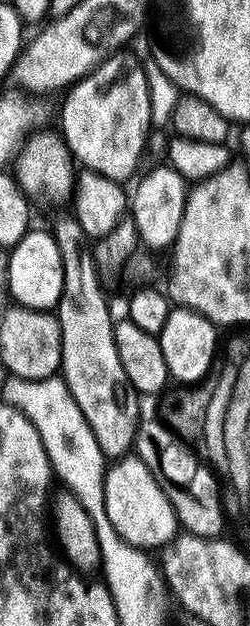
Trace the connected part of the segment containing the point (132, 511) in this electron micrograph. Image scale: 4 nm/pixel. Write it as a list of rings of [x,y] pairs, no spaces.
[[[128,453],[108,466],[105,509],[109,509],[109,521],[113,521],[113,529],[117,529],[117,533],[121,533],[121,537],[125,537],[125,541],[134,547],[162,549],[180,530],[179,519],[173,505],[169,505],[169,497],[161,493],[161,485],[157,485],[153,473],[145,469],[145,461],[141,461],[134,453]]]

